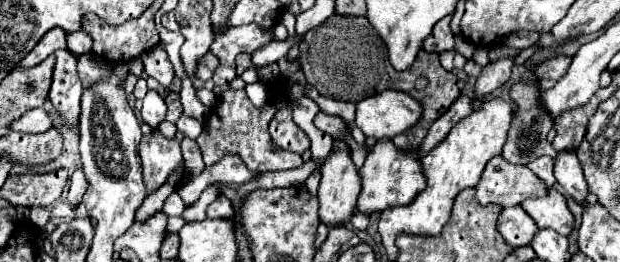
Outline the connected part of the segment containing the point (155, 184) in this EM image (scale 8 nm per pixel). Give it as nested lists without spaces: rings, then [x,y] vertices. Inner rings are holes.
[[[153,129],[141,139],[141,161],[143,161],[143,179],[149,193],[159,189],[177,167],[183,165],[181,143],[169,139]]]

